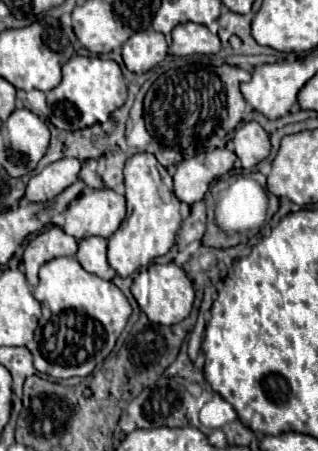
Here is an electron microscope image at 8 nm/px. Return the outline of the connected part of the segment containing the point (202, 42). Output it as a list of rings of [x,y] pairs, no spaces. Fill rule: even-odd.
[[[186,22],[172,30],[170,54],[188,56],[188,54],[216,54],[220,50],[220,38],[212,34],[206,26],[196,26]]]

